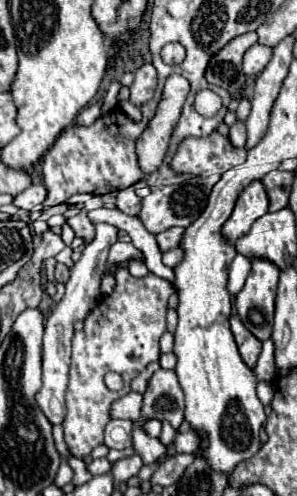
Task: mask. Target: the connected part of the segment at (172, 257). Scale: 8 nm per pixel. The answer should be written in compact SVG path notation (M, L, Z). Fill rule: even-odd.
M176 247L170 251L167 251L162 256L162 261L165 265L169 267L175 267L178 263L181 262L184 256L184 251L180 247Z

